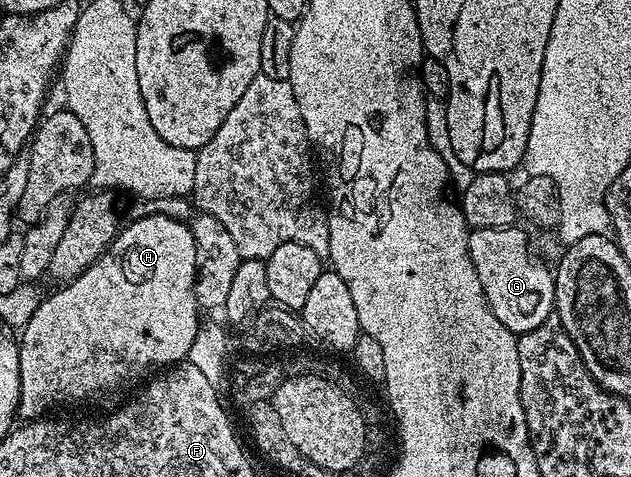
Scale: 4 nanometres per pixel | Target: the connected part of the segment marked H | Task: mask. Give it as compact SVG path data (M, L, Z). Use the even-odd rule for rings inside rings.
M147 215L144 219L135 219L131 224L124 226L112 241L107 252L99 258L85 273L75 276L74 279L64 282L60 291L55 291L51 296L40 298L37 309L18 336L19 344L19 410L18 414L24 420L30 421L48 414L50 407L58 403L83 403L94 395L103 395L106 391L115 391L122 383L138 377L142 371L150 367L155 369L167 369L172 365L178 365L187 358L190 346L193 345L193 337L197 335L197 329L201 322L201 308L195 299L195 269L197 267L197 249L193 241L193 233L186 222L179 219L170 219L167 215Z

